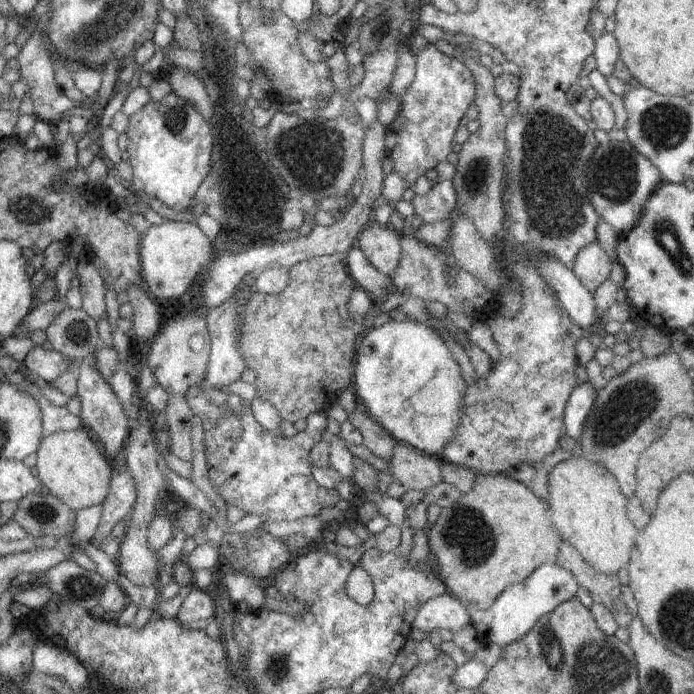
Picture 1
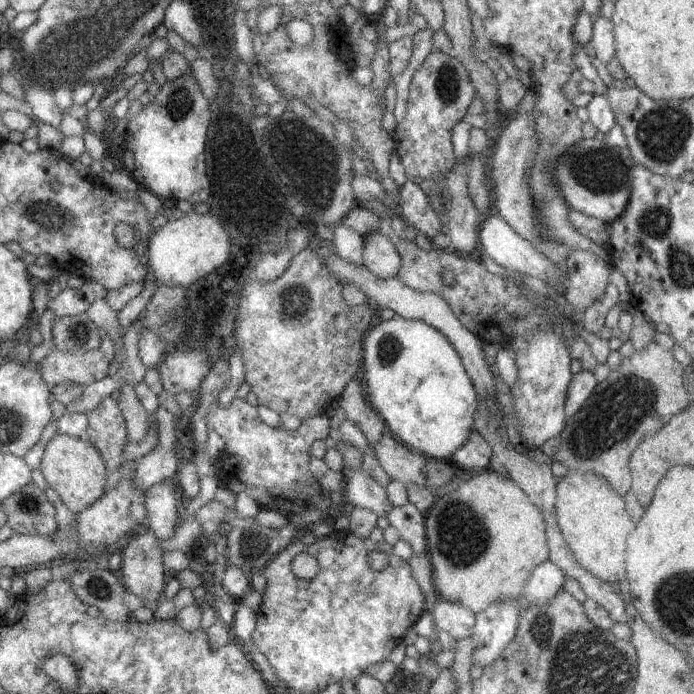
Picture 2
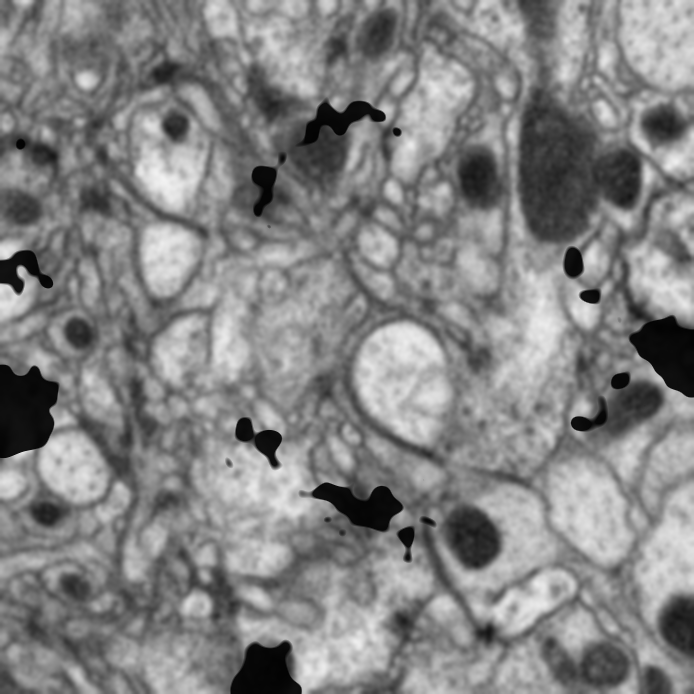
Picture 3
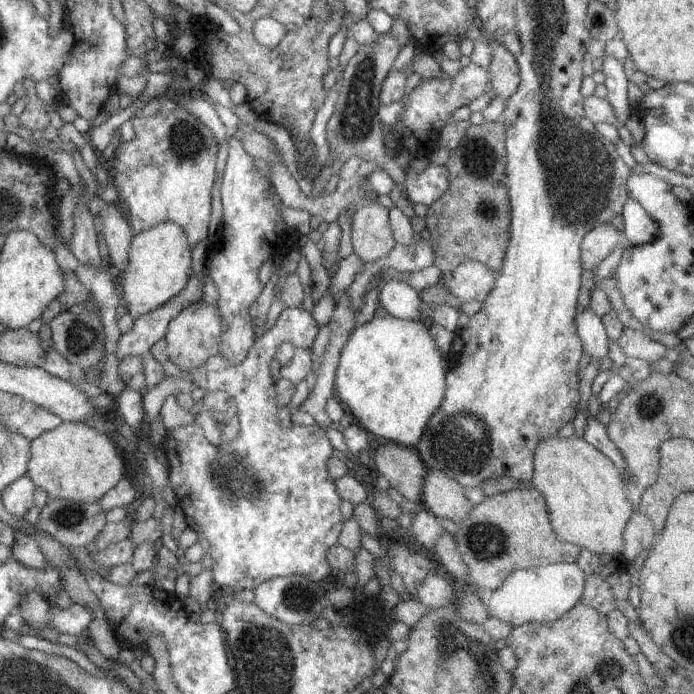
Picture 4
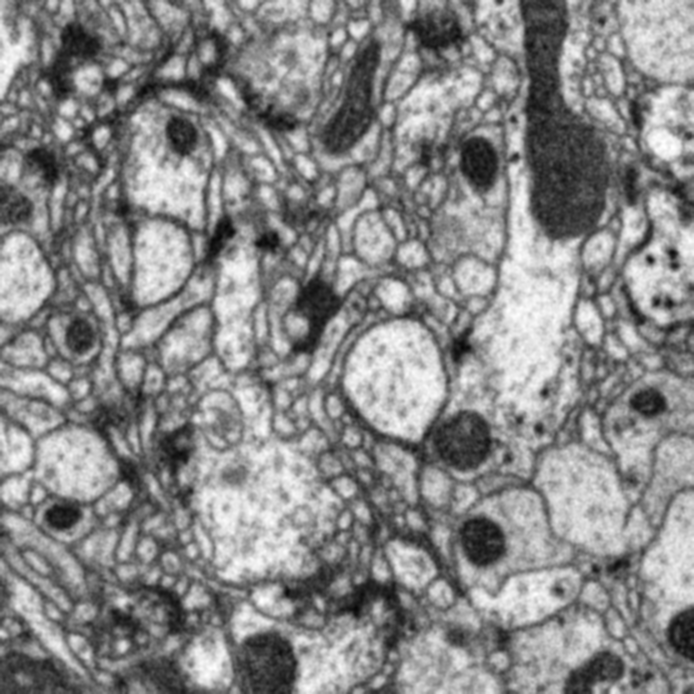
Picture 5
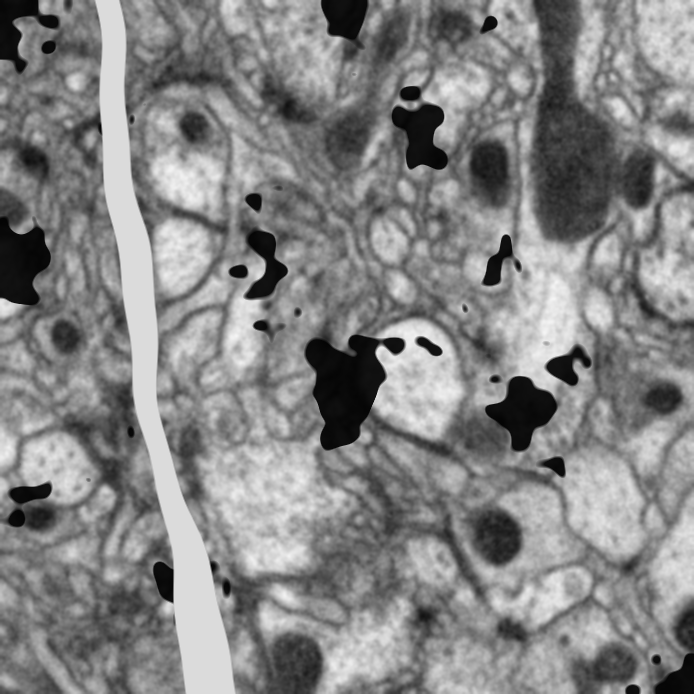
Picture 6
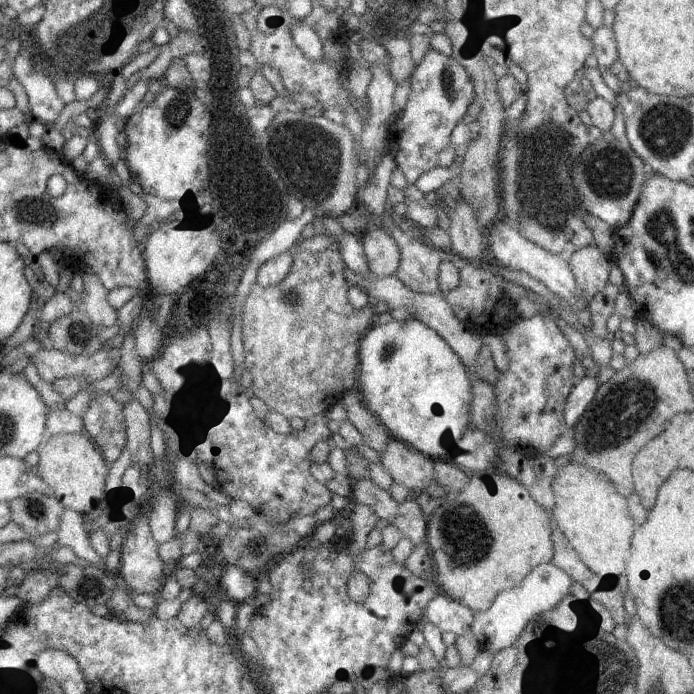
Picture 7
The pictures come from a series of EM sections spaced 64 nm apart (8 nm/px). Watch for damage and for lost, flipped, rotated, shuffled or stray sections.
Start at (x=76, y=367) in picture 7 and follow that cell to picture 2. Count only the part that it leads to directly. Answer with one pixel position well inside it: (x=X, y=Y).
(x=86, y=367)

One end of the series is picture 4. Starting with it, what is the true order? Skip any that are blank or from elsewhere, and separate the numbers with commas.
4, 5, 6, 3, 1, 7, 2

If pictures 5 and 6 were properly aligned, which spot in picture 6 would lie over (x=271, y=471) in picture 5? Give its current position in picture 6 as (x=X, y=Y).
(x=276, y=470)

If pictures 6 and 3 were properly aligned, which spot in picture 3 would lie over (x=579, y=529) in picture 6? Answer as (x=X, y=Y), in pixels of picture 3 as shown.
(x=563, y=532)

